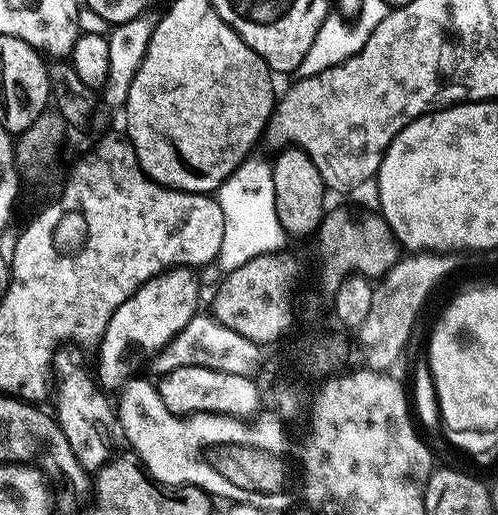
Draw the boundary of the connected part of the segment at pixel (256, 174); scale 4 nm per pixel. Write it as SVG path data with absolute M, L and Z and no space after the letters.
M257 156L248 157L222 183L215 197L225 217L225 235L217 257L217 264L220 264L224 273L232 272L250 258L259 257L263 253L278 252L286 245L284 242L287 242L287 235L281 226L280 219L277 218L276 191L273 190L272 168L268 161L259 160Z

